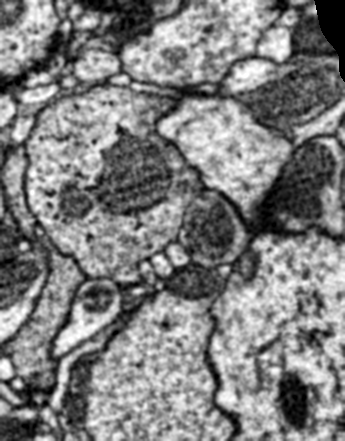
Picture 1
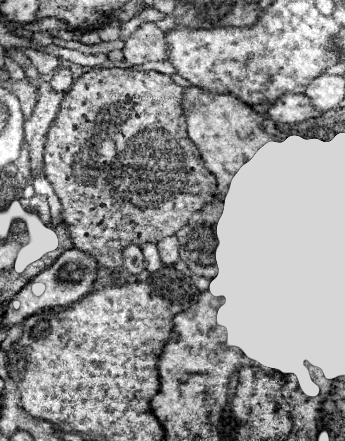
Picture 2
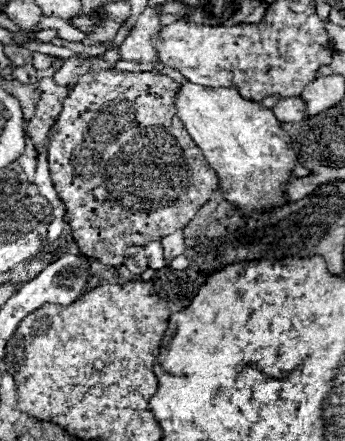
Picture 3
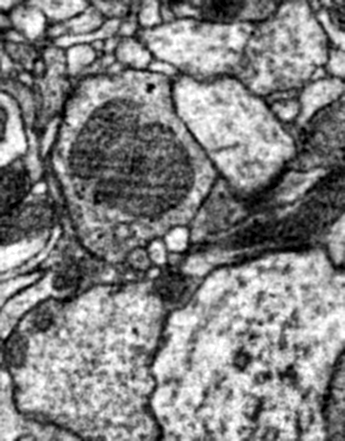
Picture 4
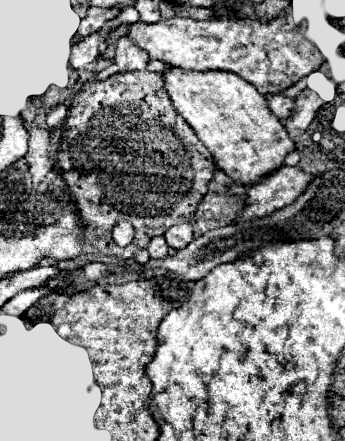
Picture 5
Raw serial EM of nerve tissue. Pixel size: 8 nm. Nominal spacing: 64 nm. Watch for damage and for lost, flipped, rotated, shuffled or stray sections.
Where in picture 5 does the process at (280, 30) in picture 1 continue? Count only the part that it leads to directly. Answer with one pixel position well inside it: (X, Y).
(312, 99)

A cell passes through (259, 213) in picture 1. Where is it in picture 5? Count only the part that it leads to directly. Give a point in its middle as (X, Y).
(232, 120)

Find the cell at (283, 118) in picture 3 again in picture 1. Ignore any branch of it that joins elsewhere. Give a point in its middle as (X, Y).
(247, 76)

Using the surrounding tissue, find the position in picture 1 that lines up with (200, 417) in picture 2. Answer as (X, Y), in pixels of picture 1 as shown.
(263, 397)

